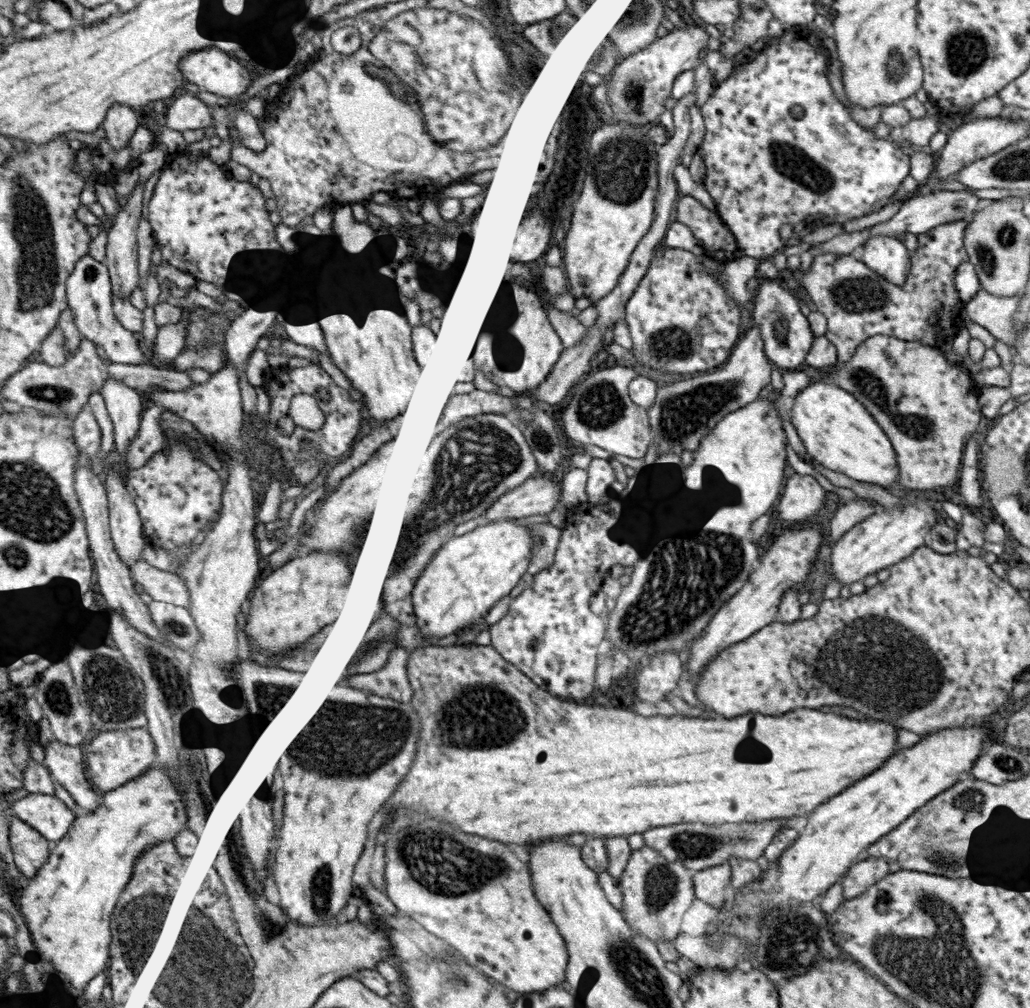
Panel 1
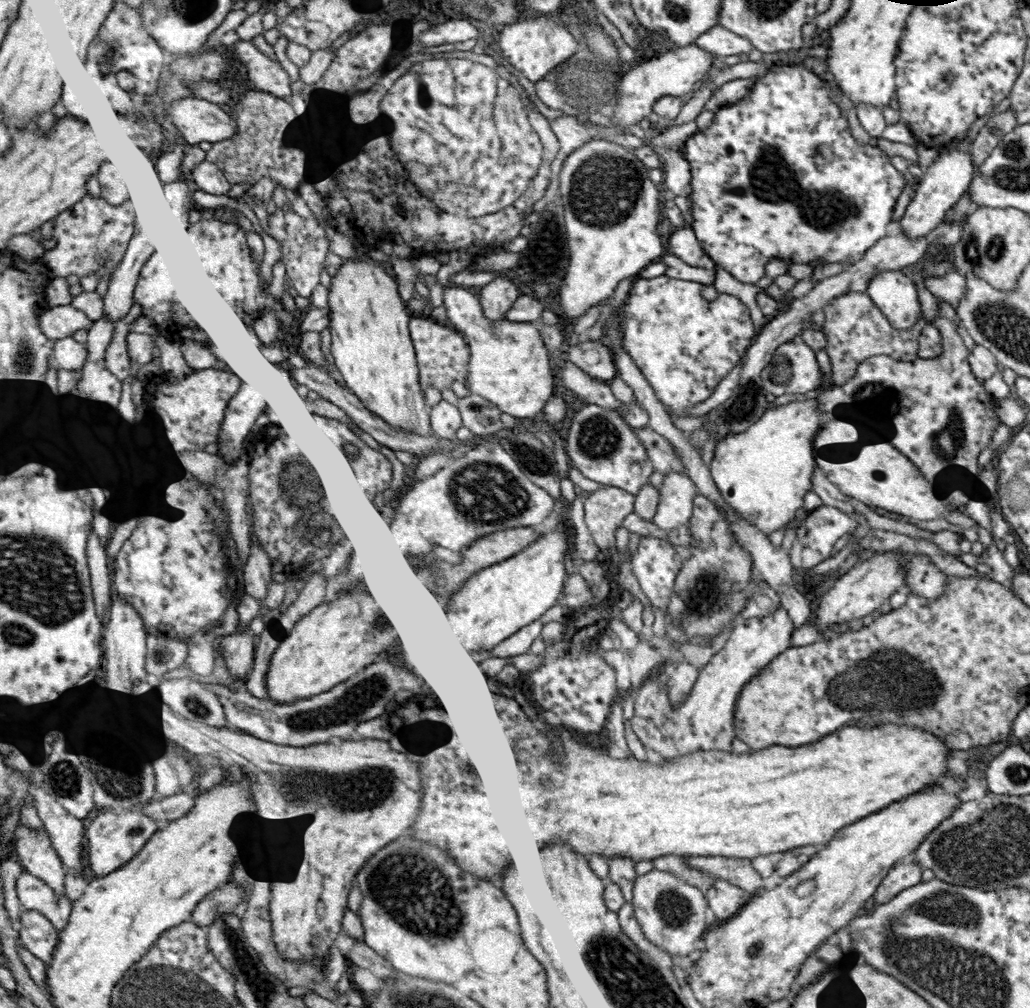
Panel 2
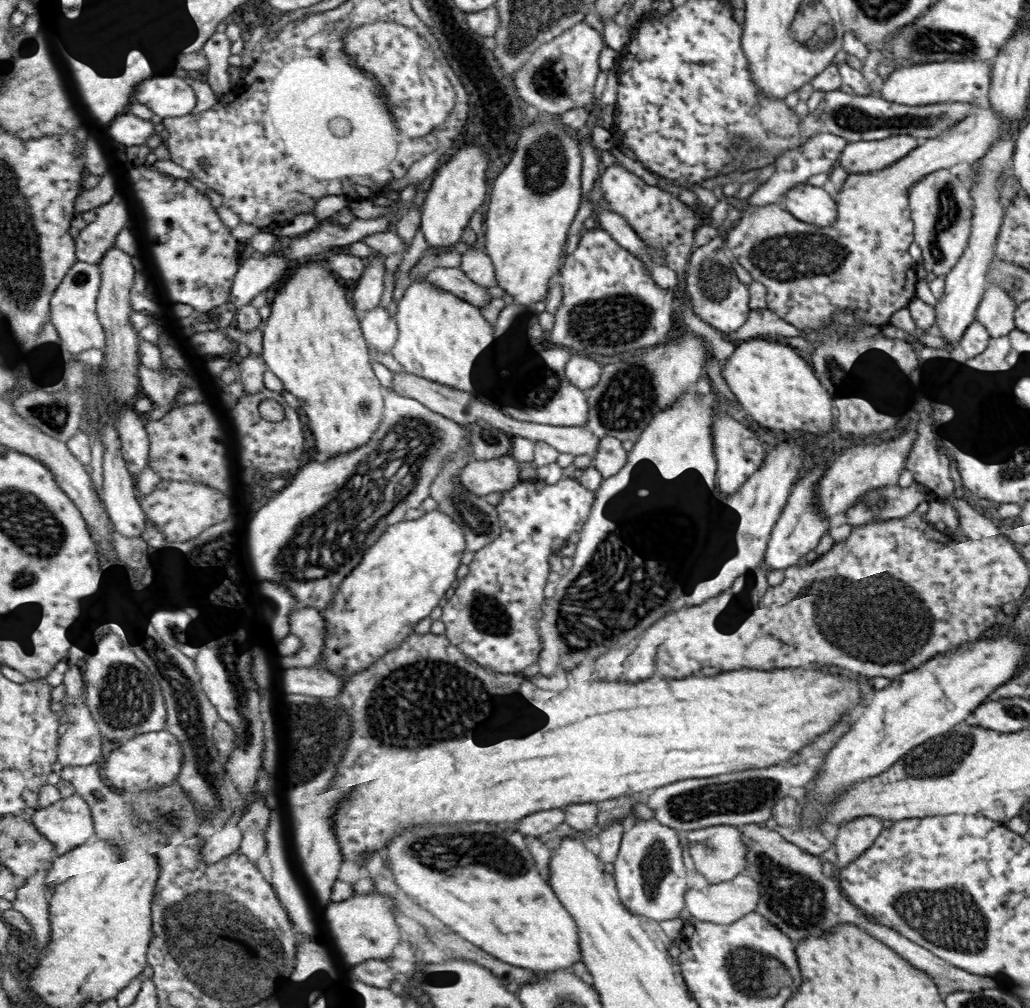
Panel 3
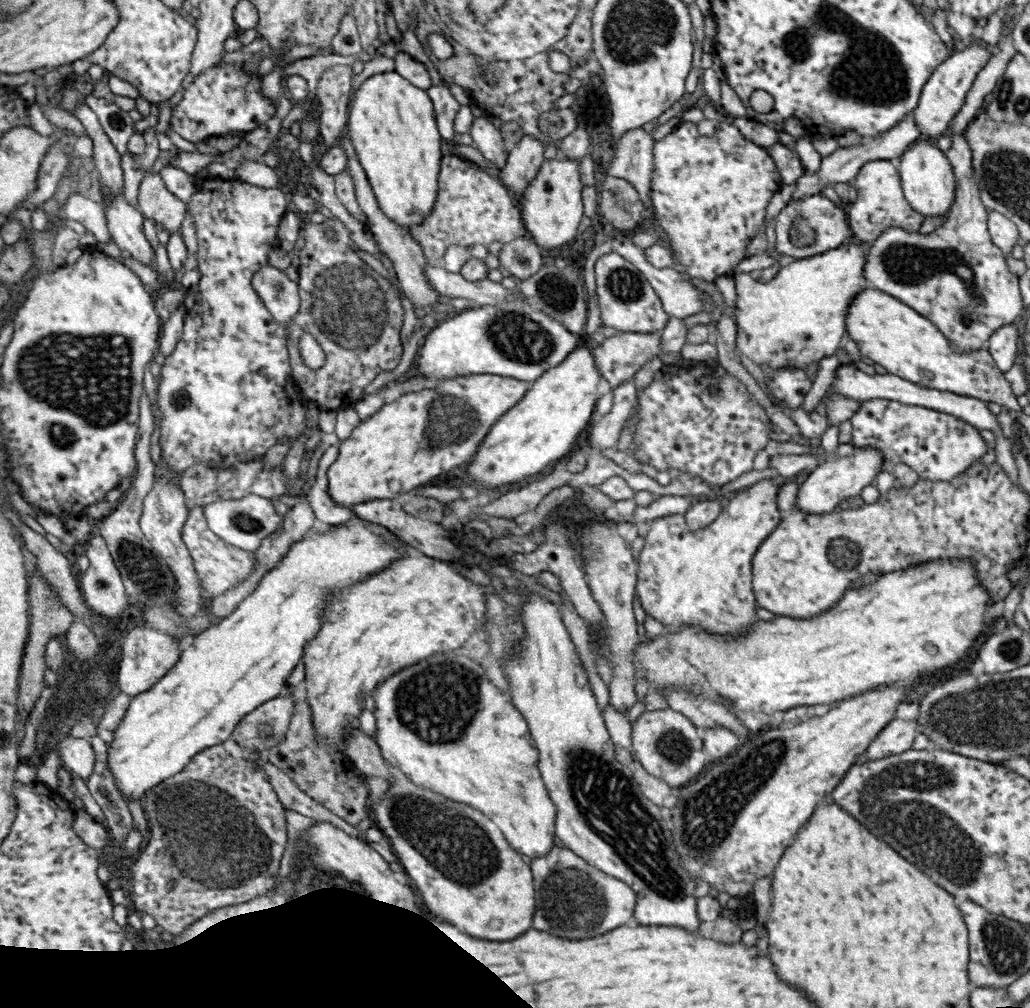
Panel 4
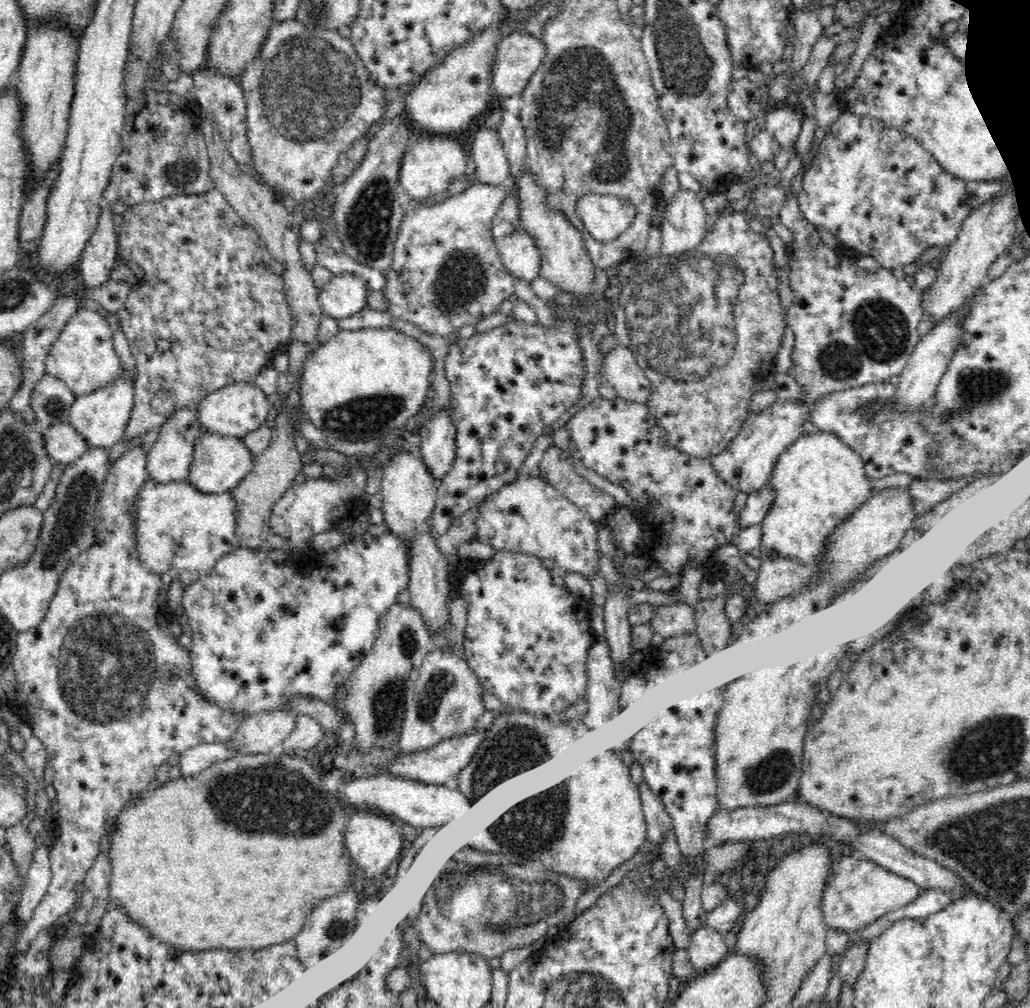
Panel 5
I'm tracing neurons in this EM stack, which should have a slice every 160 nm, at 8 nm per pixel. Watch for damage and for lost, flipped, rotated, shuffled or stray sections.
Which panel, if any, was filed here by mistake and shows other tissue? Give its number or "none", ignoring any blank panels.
5

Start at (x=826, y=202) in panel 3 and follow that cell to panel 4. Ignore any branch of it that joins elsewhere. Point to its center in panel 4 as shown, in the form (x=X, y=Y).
(x=927, y=179)

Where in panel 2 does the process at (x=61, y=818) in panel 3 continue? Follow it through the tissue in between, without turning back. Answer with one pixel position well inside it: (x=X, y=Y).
(x=36, y=895)

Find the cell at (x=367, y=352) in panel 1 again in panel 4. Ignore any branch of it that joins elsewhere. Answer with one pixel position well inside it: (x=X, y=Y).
(x=394, y=125)

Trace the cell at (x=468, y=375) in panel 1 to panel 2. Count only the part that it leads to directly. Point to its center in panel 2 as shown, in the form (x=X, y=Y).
(x=447, y=419)

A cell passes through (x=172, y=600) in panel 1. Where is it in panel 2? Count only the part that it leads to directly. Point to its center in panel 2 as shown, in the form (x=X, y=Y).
(x=364, y=697)

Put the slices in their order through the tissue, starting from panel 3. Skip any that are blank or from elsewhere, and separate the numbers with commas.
3, 1, 2, 4

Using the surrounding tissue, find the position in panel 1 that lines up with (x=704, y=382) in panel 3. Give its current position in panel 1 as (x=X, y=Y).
(x=755, y=413)

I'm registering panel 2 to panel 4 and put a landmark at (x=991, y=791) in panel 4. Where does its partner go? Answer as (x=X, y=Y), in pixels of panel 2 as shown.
(x=1009, y=917)

